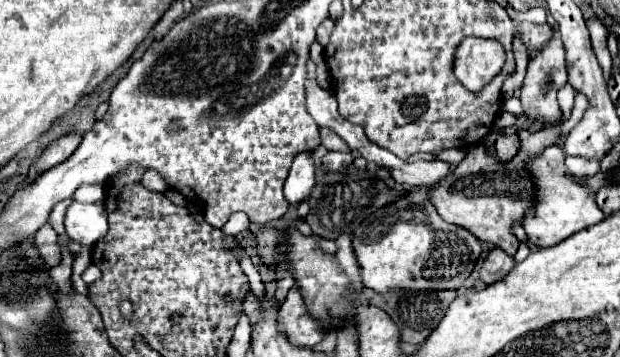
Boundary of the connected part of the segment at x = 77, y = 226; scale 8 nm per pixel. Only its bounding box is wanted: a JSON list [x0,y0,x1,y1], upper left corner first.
[65,201,107,245]

